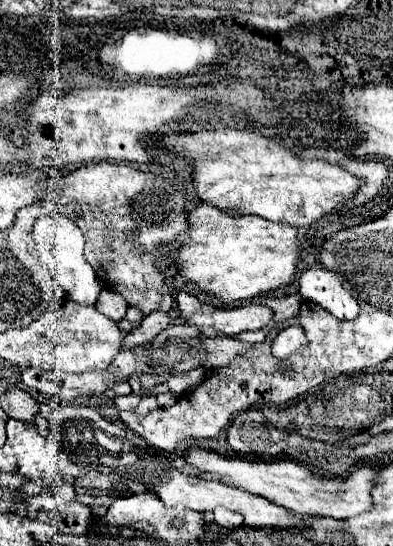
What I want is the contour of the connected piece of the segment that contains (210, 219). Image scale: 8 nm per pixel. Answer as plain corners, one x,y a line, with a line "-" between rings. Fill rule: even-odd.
209,203
197,205
189,213
189,221
193,225
191,235
189,235
189,241
181,245
181,249
177,251
177,263
189,281
199,285
203,291
217,295
219,299
223,299
223,303
253,299
257,295
275,291
295,281
297,263
301,255
299,237
297,237
295,227
287,223
271,223
257,215
231,215

